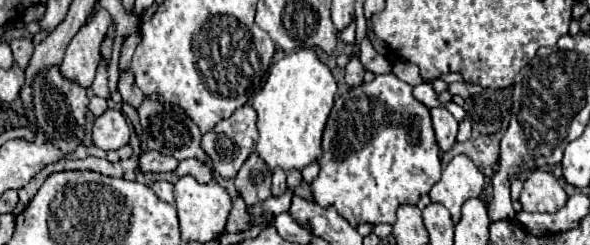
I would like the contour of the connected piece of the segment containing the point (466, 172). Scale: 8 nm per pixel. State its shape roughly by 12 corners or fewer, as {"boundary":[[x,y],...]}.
{"boundary":[[455,156],[431,188],[457,224],[461,206],[483,192],[471,158]]}

